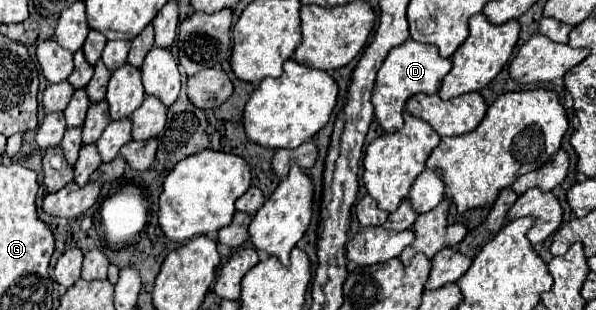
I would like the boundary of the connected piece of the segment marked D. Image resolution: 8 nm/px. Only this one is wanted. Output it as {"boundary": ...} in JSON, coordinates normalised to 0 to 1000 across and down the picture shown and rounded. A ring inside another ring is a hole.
{"boundary":[[[685,126],[671,152],[658,158],[634,229],[631,274],[624,294],[628,371],[631,371],[634,403],[644,416],[644,429],[661,429],[678,403],[674,358],[678,358],[681,326],[691,306],[735,300],[735,281],[752,229],[755,229],[755,190],[738,184],[735,158],[728,145],[711,145],[711,139],[698,139],[695,126]]]}

